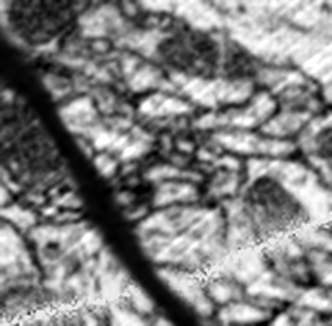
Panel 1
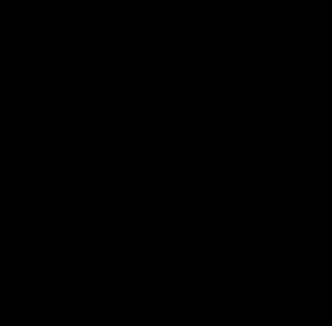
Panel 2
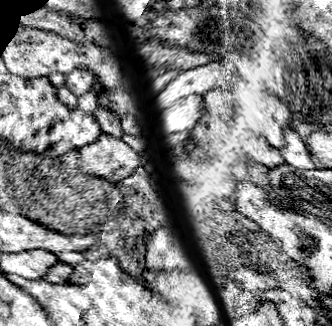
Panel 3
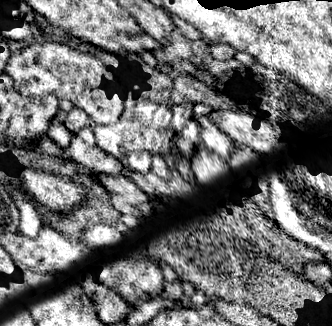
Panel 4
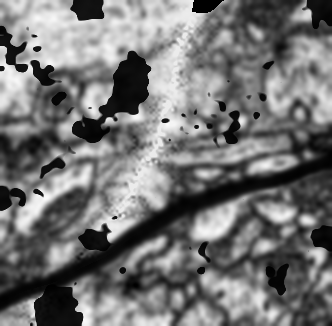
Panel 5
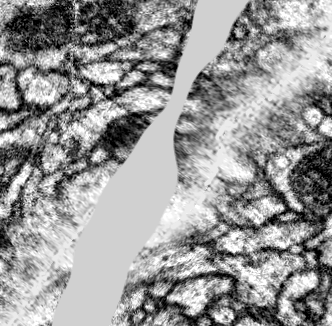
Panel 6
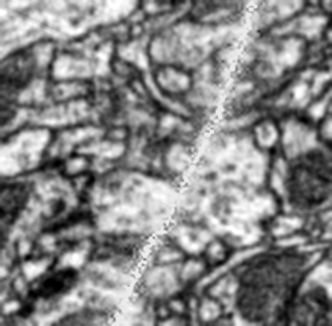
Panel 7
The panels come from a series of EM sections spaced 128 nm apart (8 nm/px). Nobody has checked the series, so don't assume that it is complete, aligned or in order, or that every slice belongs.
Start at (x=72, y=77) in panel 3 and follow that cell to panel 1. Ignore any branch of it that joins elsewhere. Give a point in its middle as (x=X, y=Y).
(x=36, y=145)

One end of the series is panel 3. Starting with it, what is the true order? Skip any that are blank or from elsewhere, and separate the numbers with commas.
3, 4, 6, 1, 5, 7

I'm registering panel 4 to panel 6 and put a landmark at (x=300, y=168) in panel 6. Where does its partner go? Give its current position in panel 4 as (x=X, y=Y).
(x=79, y=189)

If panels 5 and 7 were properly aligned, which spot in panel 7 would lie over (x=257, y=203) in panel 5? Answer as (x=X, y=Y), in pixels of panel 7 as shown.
(x=241, y=215)

